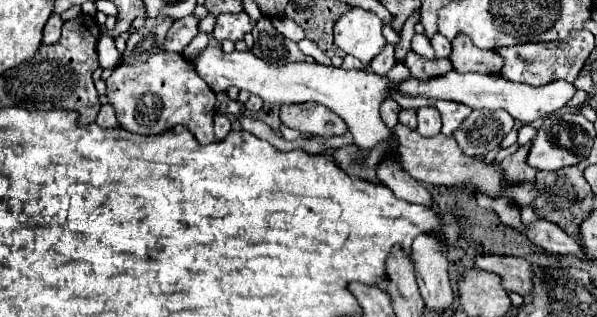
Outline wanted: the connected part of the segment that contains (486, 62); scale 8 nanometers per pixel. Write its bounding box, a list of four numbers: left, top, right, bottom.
[450,34,502,74]

